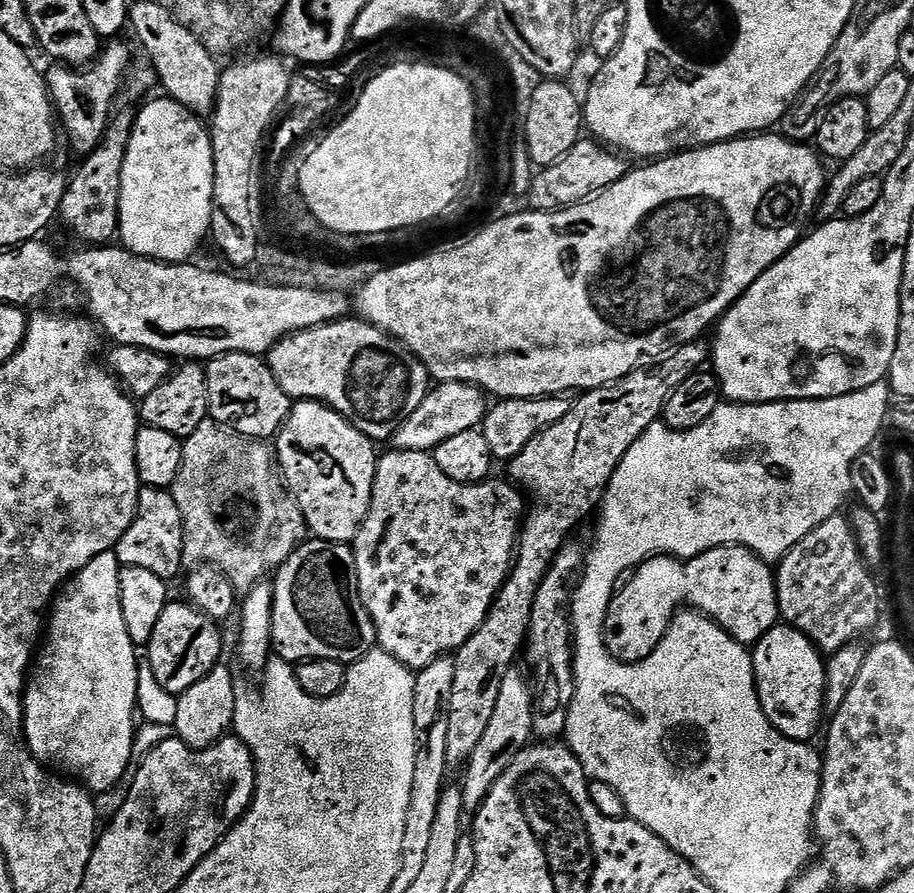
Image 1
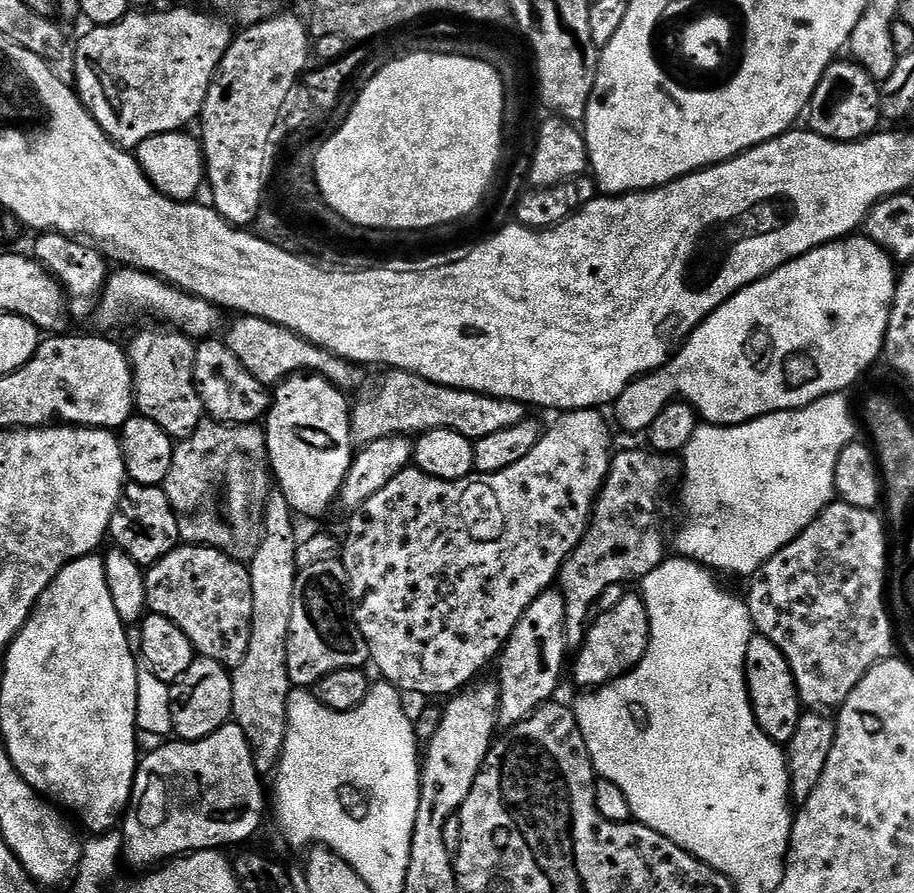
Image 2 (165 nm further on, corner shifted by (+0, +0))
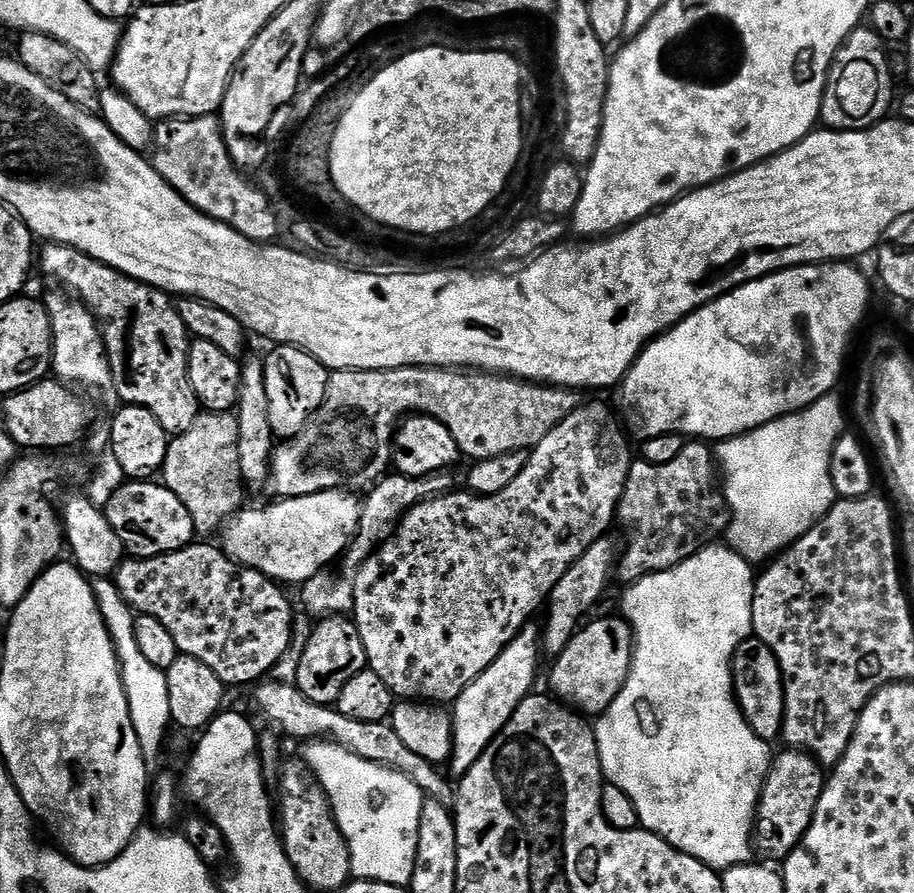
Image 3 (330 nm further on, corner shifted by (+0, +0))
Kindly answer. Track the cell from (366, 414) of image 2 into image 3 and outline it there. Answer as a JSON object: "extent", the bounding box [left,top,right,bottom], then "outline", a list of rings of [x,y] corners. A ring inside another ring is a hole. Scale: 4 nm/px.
{"extent":[270,368,582,498],"outline":[[[391,368],[390,370],[370,370],[369,372],[358,372],[349,370],[347,372],[333,371],[328,377],[328,389],[326,390],[326,398],[322,402],[322,406],[313,414],[306,422],[306,426],[301,428],[295,436],[289,436],[283,442],[277,443],[272,454],[272,474],[270,477],[271,487],[276,487],[276,496],[287,498],[290,496],[305,496],[306,494],[318,494],[319,492],[329,492],[335,488],[341,490],[360,490],[356,488],[367,489],[376,483],[389,471],[392,464],[392,442],[396,434],[398,425],[409,414],[419,414],[421,416],[429,416],[438,422],[442,422],[442,426],[446,426],[446,430],[450,430],[450,434],[454,434],[454,442],[459,446],[461,453],[465,457],[469,456],[469,461],[485,460],[486,458],[498,458],[498,454],[510,454],[511,452],[522,452],[531,450],[538,446],[538,442],[542,442],[542,438],[546,438],[550,434],[550,430],[554,430],[556,426],[570,413],[578,407],[581,407],[582,400],[579,400],[577,393],[571,388],[558,388],[546,384],[533,384],[527,380],[518,380],[511,376],[503,374],[485,374],[479,370],[453,370],[450,368]]]}

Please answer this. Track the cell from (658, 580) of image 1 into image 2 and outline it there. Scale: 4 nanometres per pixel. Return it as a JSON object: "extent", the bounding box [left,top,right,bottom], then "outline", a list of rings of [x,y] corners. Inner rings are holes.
{"extent":[575,594,650,690],"outline":[[[625,594],[622,602],[614,606],[614,610],[600,612],[585,631],[584,644],[575,653],[576,680],[581,684],[581,689],[595,690],[603,684],[612,683],[620,676],[631,672],[646,654],[650,634],[648,611],[643,595],[635,595]]]}

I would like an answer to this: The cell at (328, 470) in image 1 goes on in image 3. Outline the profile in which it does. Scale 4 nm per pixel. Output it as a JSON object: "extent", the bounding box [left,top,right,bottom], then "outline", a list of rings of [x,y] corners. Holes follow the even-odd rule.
{"extent":[264,346,329,438],"outline":[[[276,346],[264,360],[266,398],[270,398],[270,426],[278,438],[295,436],[322,406],[328,389],[329,369],[301,348]]]}

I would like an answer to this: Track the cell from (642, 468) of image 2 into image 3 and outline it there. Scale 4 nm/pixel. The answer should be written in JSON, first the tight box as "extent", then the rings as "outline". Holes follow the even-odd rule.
{"extent":[614,443,729,586],"outline":[[[685,443],[682,454],[678,454],[674,462],[665,464],[651,464],[642,458],[633,459],[618,509],[618,524],[628,531],[628,545],[621,556],[619,553],[618,563],[614,568],[615,575],[617,572],[621,585],[627,586],[641,580],[643,576],[670,570],[682,561],[689,560],[700,549],[709,547],[715,541],[712,540],[715,536],[723,537],[727,533],[729,519],[722,476],[718,471],[713,449],[707,443]]]}

